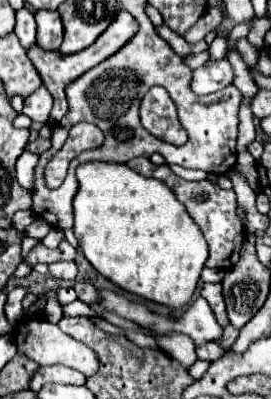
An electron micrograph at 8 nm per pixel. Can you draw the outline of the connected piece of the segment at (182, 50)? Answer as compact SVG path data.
M156 26L156 32L162 36L162 40L166 40L172 49L179 56L186 56L188 54L200 53L209 48L209 45L204 40L197 42L197 44L188 44L184 38L178 34L174 34L170 28L166 26Z

